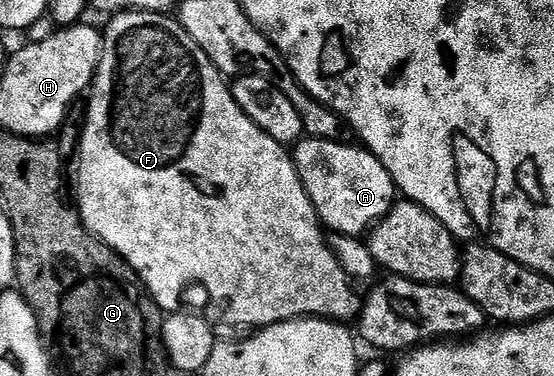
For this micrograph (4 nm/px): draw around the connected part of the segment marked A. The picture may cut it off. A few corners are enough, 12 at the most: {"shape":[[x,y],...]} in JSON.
{"shape":[[305,137],[294,158],[329,232],[364,237],[398,199],[367,147]]}

